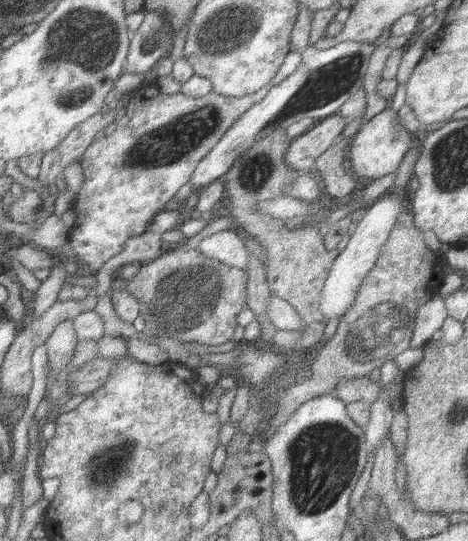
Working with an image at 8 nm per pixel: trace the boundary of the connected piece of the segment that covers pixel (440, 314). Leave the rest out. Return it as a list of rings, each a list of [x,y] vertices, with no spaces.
[[[434,293],[432,299],[422,303],[416,311],[416,325],[410,339],[410,349],[424,349],[424,345],[430,343],[430,337],[434,331],[442,329],[442,323],[446,321],[448,311],[444,297]]]

